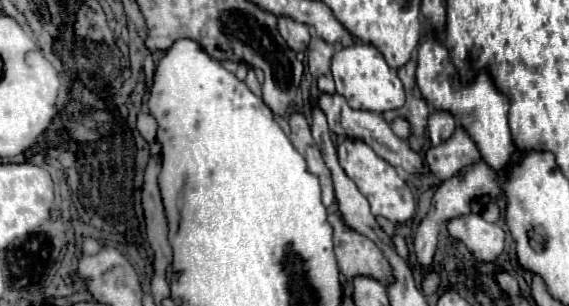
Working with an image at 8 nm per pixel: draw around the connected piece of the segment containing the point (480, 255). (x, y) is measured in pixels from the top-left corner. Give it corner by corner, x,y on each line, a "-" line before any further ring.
481,215
451,219
447,225
451,237
463,241
479,261
495,261
505,247
505,231
487,223

